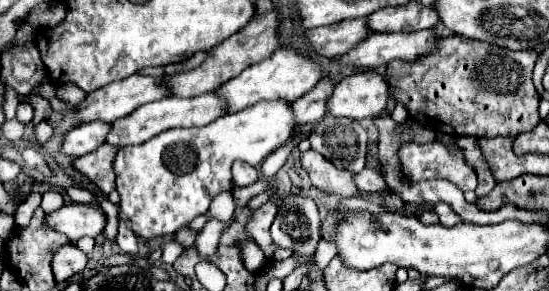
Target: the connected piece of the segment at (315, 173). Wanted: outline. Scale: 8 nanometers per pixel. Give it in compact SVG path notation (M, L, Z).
M315 150L303 152L301 164L303 164L303 168L307 170L307 174L311 178L311 184L315 188L323 190L323 192L345 196L345 198L363 194L363 192L359 192L359 188L353 182L353 178L355 178L353 172L335 168L329 160L319 156L319 152L315 152Z

